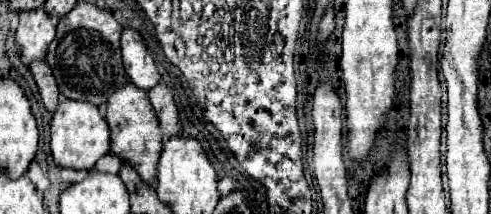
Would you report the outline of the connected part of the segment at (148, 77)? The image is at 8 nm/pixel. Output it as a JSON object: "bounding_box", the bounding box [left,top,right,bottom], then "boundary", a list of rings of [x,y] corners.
{"bounding_box":[120,28,160,90],"boundary":[[[124,28],[120,44],[124,70],[128,78],[142,90],[150,90],[152,86],[156,86],[160,82],[160,74],[156,70],[152,56],[146,52],[146,46],[142,44],[140,32],[136,28]]]}

